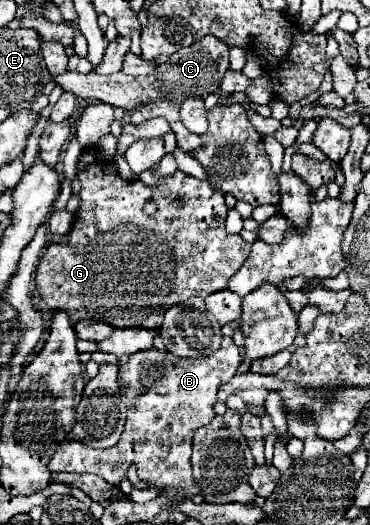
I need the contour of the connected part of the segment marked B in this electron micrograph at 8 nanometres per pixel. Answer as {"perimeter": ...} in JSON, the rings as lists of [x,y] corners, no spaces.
{"perimeter":[[[230,337],[223,338],[221,349],[213,355],[199,359],[183,359],[171,353],[163,355],[155,347],[131,355],[119,371],[119,379],[129,379],[129,385],[123,385],[123,391],[129,391],[129,421],[119,445],[111,449],[93,449],[71,439],[59,445],[47,469],[51,473],[93,473],[117,487],[133,465],[137,467],[137,475],[155,489],[171,485],[183,489],[191,497],[197,495],[201,489],[191,469],[193,433],[215,417],[213,405],[217,401],[217,389],[231,381],[241,362],[239,348]]]}

